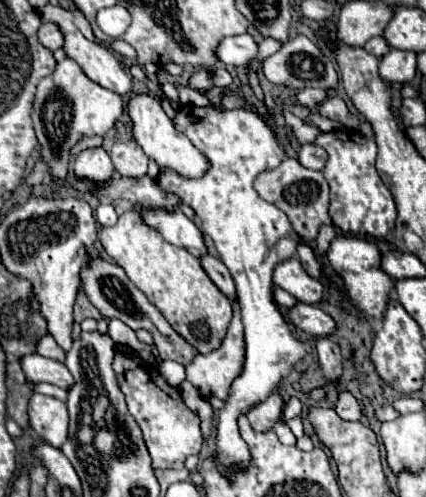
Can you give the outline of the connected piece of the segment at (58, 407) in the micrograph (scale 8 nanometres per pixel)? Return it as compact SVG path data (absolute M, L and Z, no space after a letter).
M33 393L29 399L29 425L47 443L61 447L67 441L67 405L55 397Z

